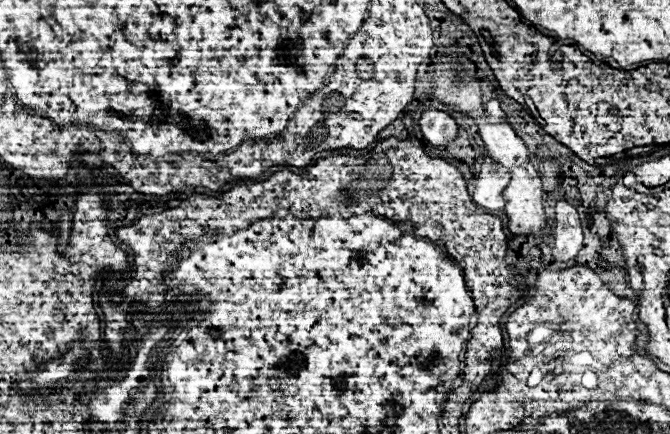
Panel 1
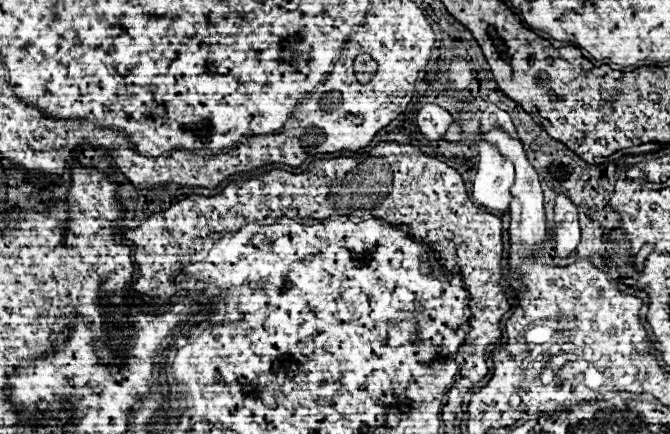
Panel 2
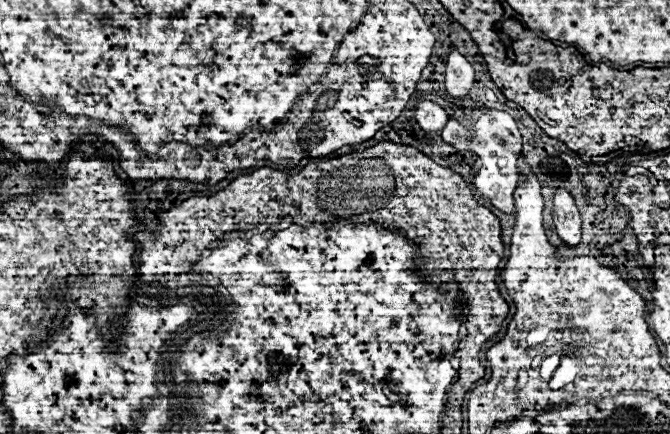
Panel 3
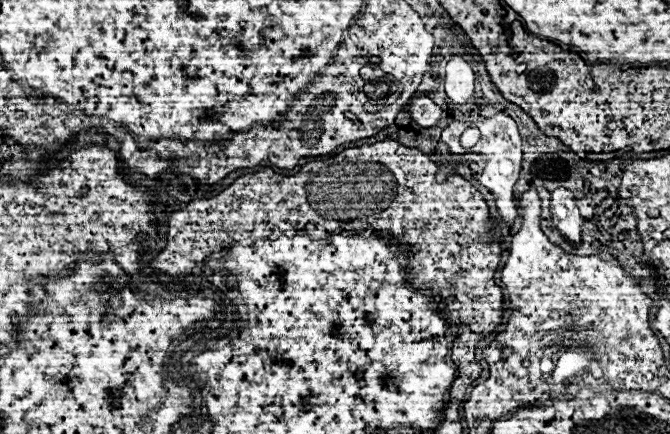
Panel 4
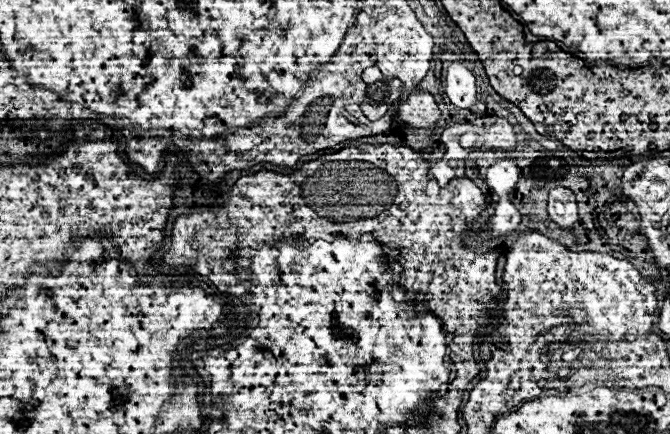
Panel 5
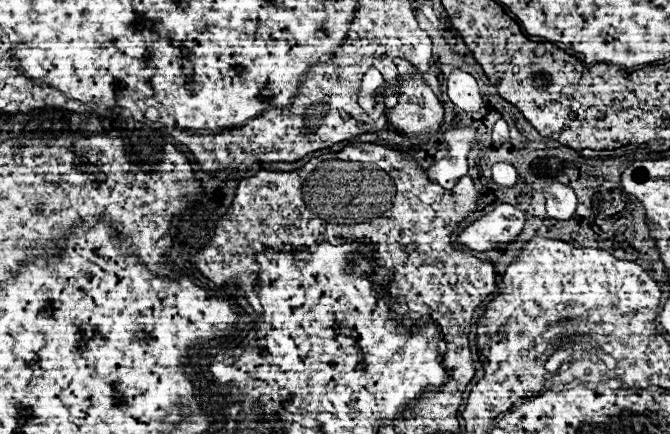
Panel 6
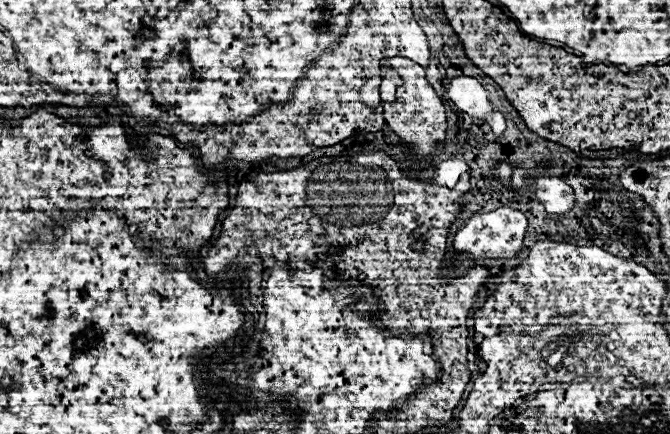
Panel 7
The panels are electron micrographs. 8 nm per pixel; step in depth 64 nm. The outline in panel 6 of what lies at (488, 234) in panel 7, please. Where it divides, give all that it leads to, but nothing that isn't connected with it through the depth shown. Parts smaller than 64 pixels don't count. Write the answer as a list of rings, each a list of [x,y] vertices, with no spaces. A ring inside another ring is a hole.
[[[502,204],[486,216],[474,220],[466,230],[458,234],[458,244],[468,250],[508,250],[508,244],[516,242],[524,228],[524,214],[510,204]]]

